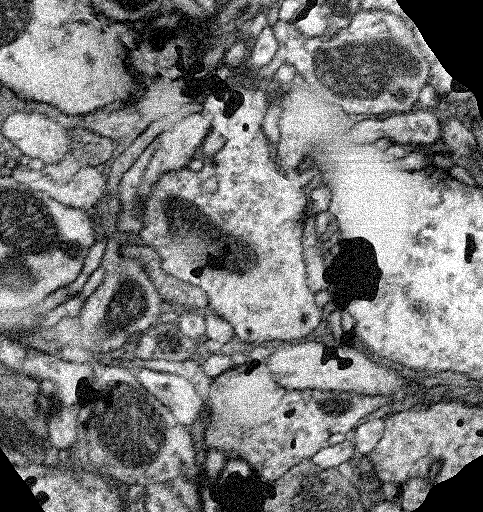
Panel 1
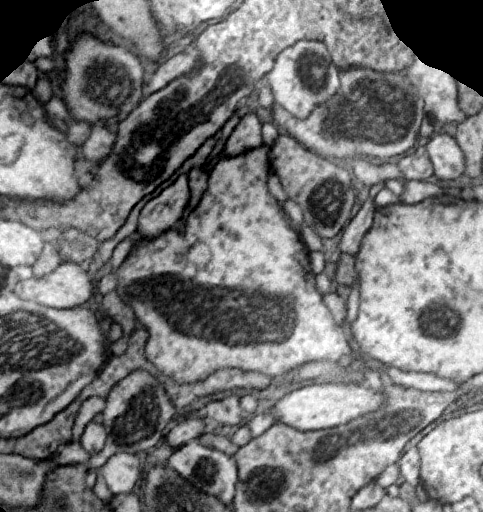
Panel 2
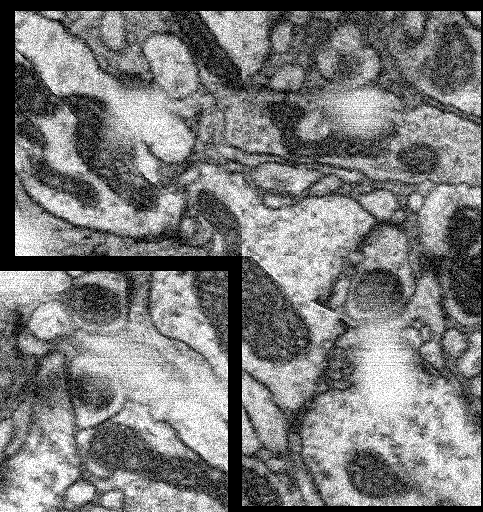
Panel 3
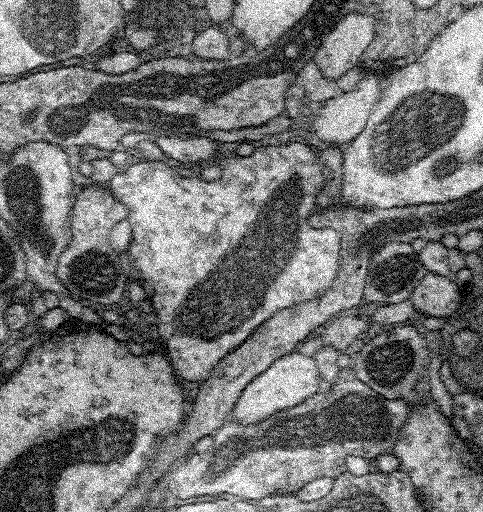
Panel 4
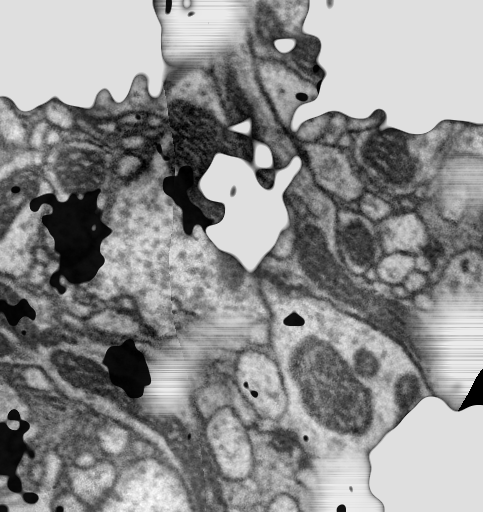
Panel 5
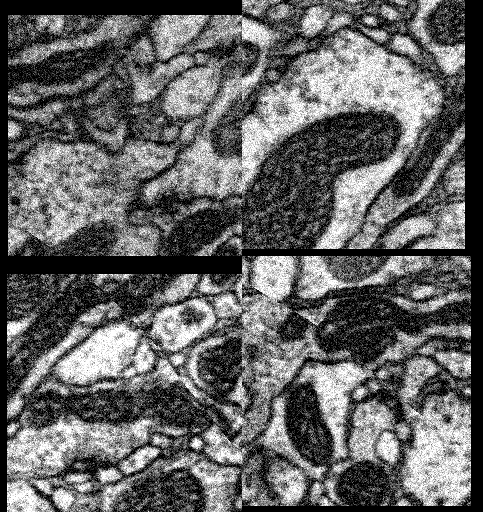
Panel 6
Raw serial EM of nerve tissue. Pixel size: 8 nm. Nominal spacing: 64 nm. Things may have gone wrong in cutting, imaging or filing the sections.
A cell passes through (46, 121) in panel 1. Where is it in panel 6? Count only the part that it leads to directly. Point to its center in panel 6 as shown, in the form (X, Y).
(175, 27)

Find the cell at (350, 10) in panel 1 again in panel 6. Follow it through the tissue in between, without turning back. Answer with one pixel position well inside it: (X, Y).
(308, 424)

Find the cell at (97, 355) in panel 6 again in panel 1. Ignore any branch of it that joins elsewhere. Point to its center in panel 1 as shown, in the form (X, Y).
(314, 364)

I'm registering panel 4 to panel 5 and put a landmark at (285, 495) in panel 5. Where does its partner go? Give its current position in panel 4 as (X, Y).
(416, 11)

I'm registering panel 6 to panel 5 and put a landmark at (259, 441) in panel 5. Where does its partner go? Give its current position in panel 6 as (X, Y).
(204, 44)

